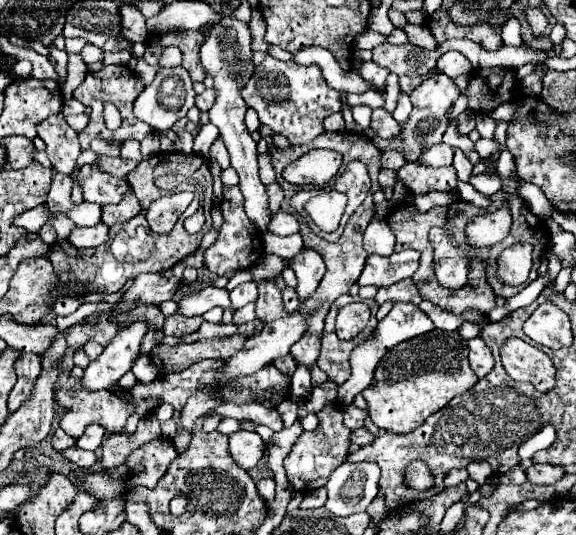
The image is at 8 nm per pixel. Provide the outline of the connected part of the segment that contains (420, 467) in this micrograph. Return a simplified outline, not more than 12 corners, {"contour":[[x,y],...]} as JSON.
{"contour":[[422,460],[406,467],[411,488],[422,491],[433,485],[432,474]]}

